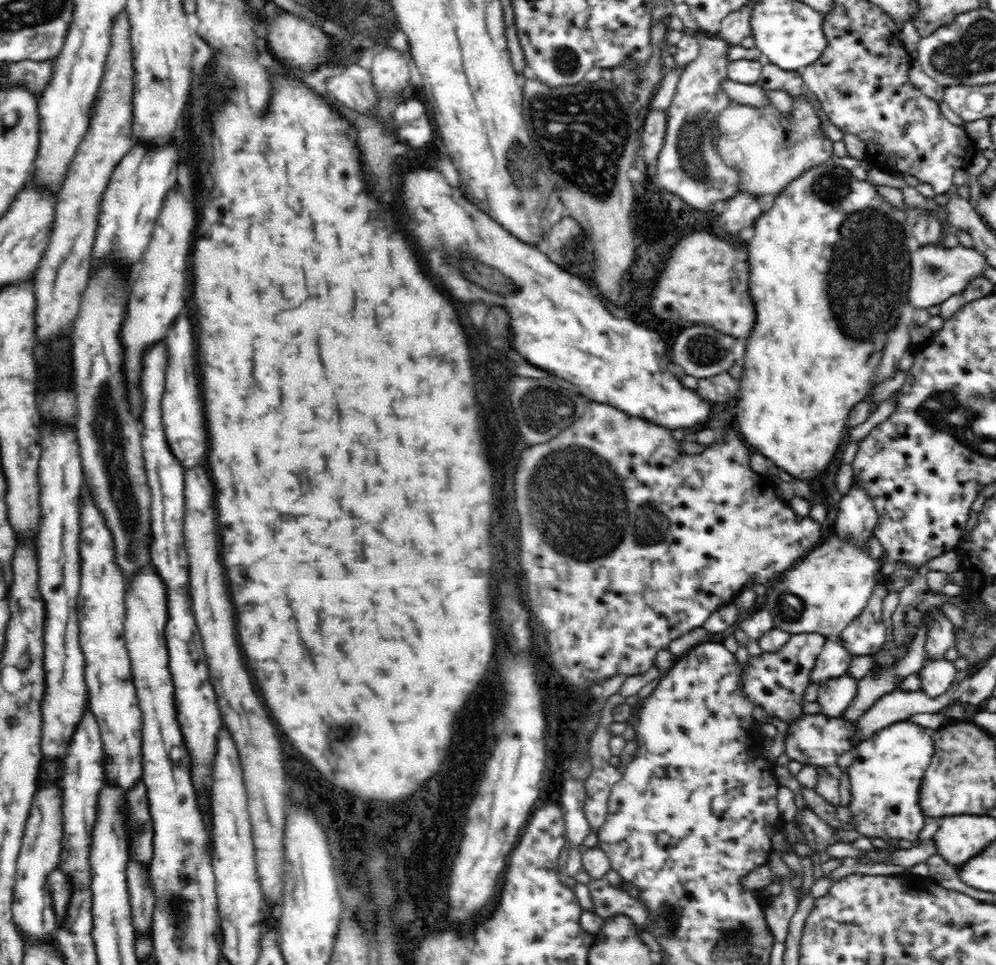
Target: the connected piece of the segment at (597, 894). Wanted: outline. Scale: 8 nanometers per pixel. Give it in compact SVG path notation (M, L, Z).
M594 879L588 885L595 904L594 914L601 916L628 916L633 922L649 930L652 920L649 920L646 906L639 904L637 897L630 897L623 890L612 888L604 879Z

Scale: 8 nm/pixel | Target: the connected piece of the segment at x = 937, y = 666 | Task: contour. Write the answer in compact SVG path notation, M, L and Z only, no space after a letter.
M943 658L927 660L917 672L920 679L919 690L928 698L938 698L951 687L956 672L949 660Z

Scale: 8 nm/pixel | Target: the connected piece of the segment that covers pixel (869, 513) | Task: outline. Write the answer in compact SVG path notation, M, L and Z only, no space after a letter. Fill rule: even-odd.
M854 481L853 489L839 503L835 522L836 536L866 544L877 525L877 512L867 494Z

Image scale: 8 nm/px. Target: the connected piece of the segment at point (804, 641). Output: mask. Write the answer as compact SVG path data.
M815 632L808 634L791 635L790 640L782 645L776 652L763 652L757 656L746 659L746 664L741 666L739 684L742 686L742 695L751 703L752 708L762 708L766 716L778 718L784 724L790 726L792 721L806 716L804 704L806 704L806 688L812 684L812 668L816 666L816 658L820 654L827 639Z

